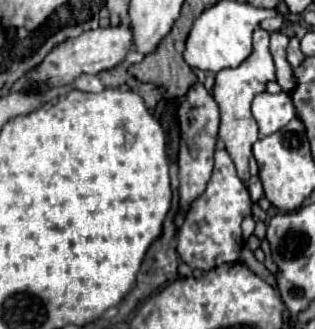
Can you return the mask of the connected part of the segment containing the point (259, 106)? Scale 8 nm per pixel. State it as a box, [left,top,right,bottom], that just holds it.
[252,92,296,136]

